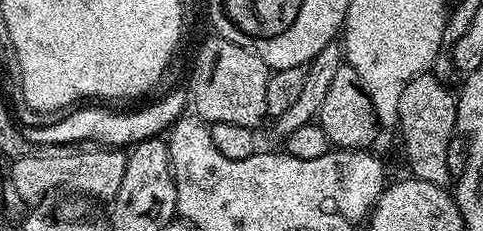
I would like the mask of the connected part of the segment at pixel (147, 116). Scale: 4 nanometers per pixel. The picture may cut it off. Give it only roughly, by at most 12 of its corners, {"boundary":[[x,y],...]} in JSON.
{"boundary":[[185,88],[131,113],[71,108],[25,126],[35,147],[133,147],[187,112]]}

